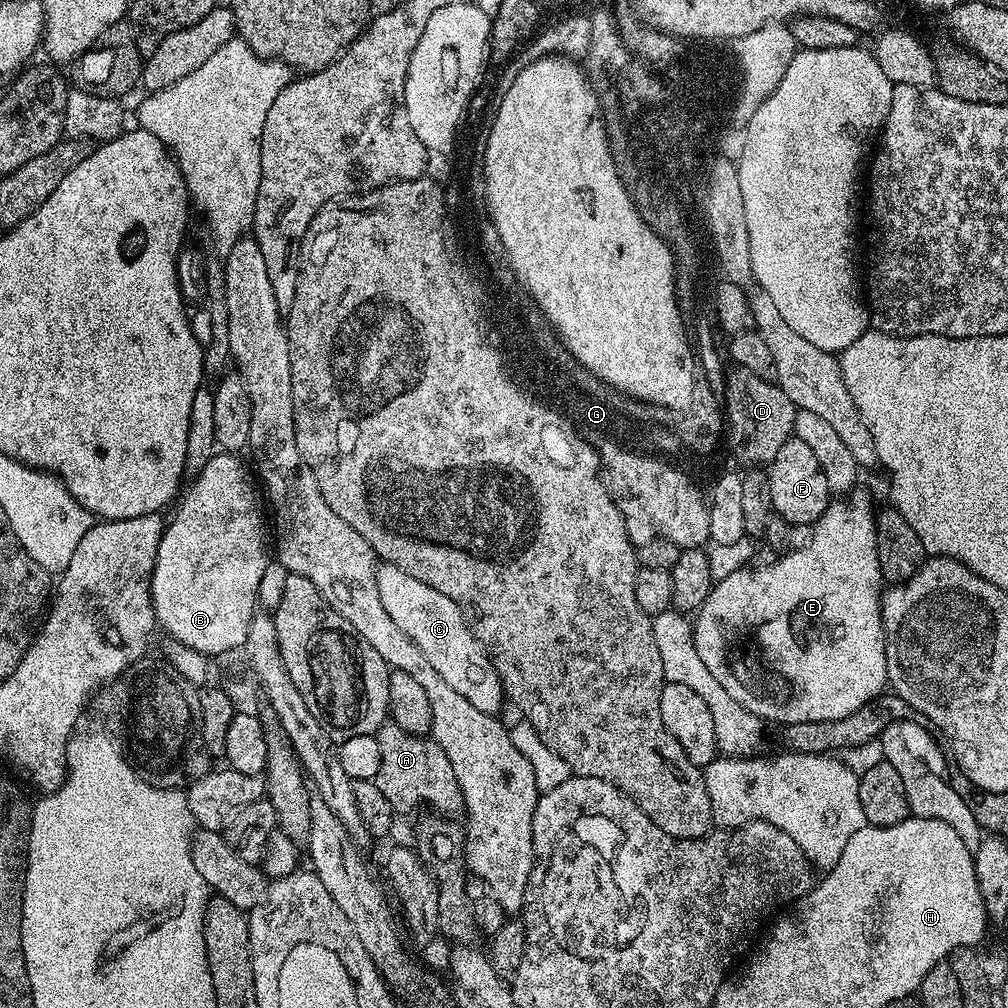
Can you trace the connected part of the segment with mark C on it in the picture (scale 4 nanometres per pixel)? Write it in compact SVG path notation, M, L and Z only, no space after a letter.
M384 562L377 567L378 598L382 598L382 606L386 606L386 614L426 654L426 662L438 670L442 682L451 686L457 694L462 694L470 706L477 710L499 713L499 708L506 704L504 687L500 675L492 665L492 660L485 652L480 641L468 626L468 621L460 613L460 607L446 594L434 590L434 586L426 586L426 582L418 582L418 578L410 578L406 570L398 570L398 566Z

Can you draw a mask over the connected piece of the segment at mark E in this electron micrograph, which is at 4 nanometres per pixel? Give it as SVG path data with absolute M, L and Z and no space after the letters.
M853 491L847 498L836 498L829 503L827 510L816 521L813 538L806 546L785 552L776 560L777 564L760 564L757 568L745 566L732 572L728 578L715 581L706 602L702 602L702 606L695 613L692 637L706 670L710 670L714 678L718 678L724 696L730 698L732 704L742 705L765 722L773 720L774 723L780 724L779 726L787 726L798 722L826 722L834 718L846 718L846 714L854 714L854 710L873 703L876 697L885 691L888 684L886 640L884 624L880 620L880 602L886 581L878 562L877 513L872 512L871 498L860 491Z

